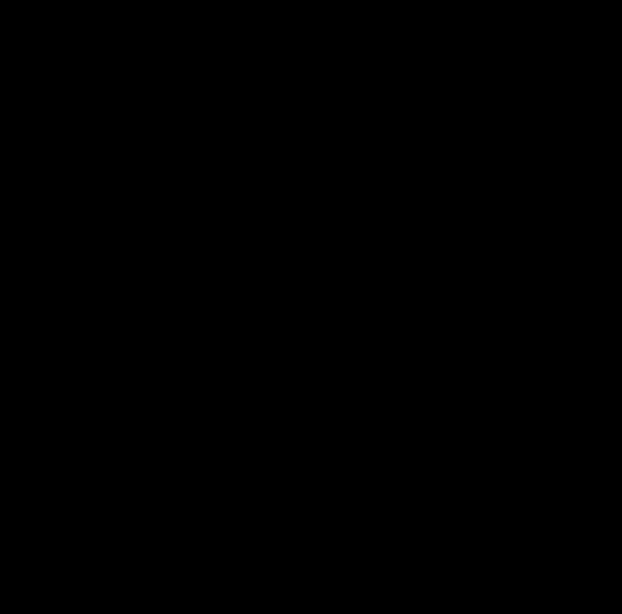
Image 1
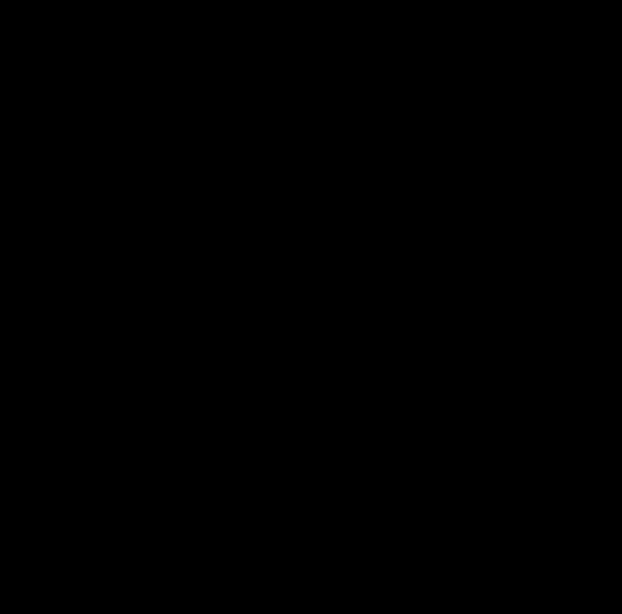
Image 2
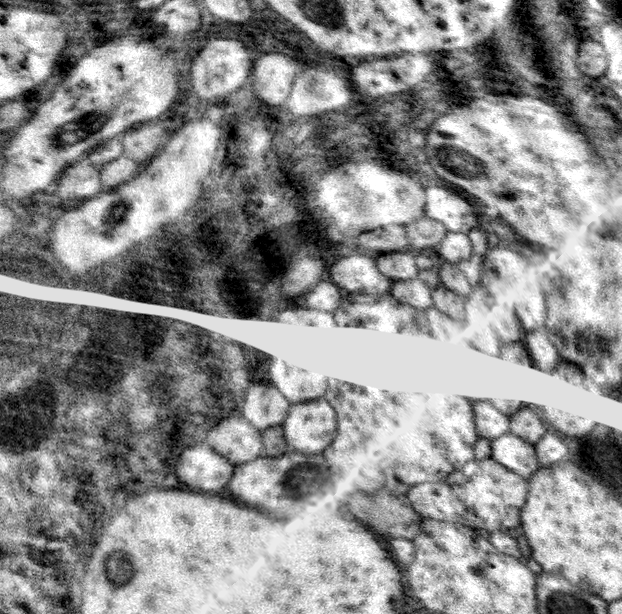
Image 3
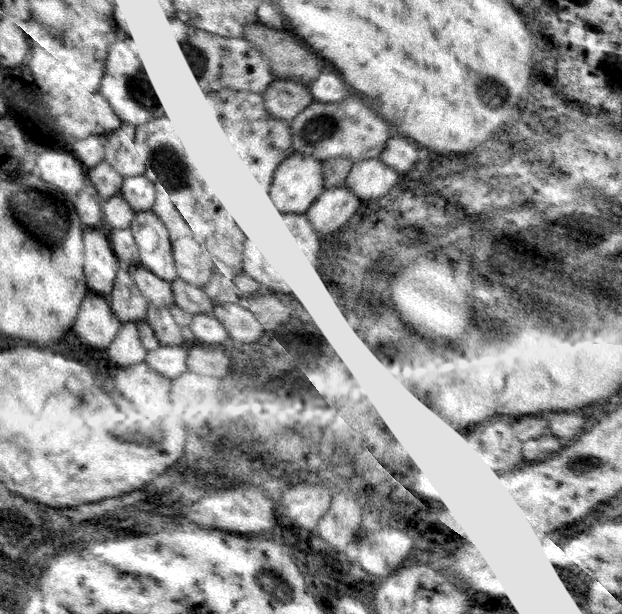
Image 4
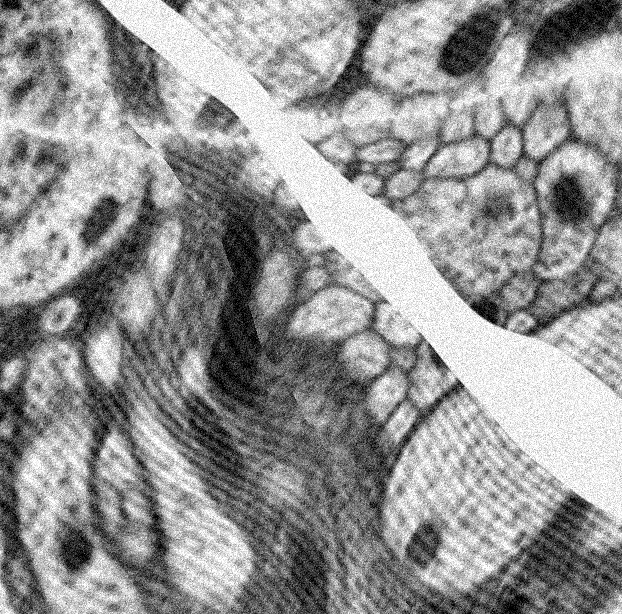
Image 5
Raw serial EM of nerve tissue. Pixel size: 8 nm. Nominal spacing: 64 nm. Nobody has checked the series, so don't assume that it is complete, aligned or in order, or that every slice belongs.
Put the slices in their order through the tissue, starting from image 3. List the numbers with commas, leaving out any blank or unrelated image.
3, 5, 4

